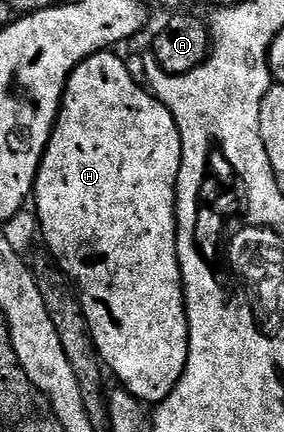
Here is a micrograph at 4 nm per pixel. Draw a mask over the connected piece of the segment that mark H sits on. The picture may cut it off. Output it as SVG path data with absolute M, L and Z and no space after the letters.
M113 51L97 52L95 56L89 56L84 62L76 66L71 74L66 90L62 93L62 106L58 109L58 118L54 121L54 131L50 134L50 141L46 144L46 152L42 156L42 164L38 168L38 178L34 182L32 204L36 209L38 227L41 239L46 239L49 255L58 261L58 265L66 269L66 275L70 277L82 302L82 309L86 315L86 321L90 327L90 333L94 339L94 345L98 347L102 355L103 365L114 371L114 376L119 380L125 391L131 392L136 399L146 406L161 404L168 394L180 382L180 378L186 369L188 362L188 342L190 331L188 330L188 318L186 317L186 299L182 289L182 271L178 261L178 175L180 174L180 162L182 161L182 139L180 130L172 118L172 114L166 109L153 92L143 85L132 82L132 74L128 74L126 61L120 55L113 56Z

